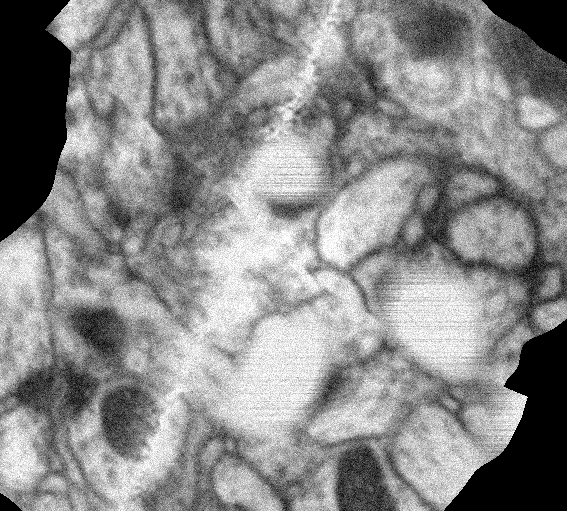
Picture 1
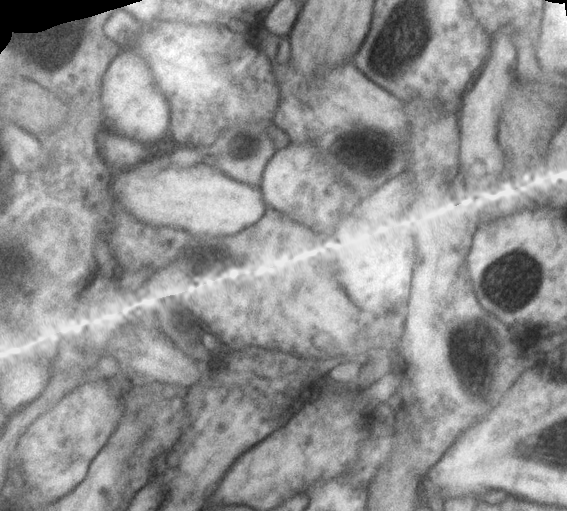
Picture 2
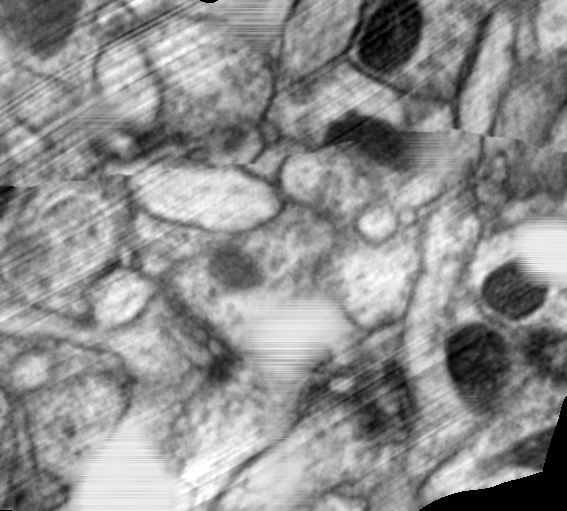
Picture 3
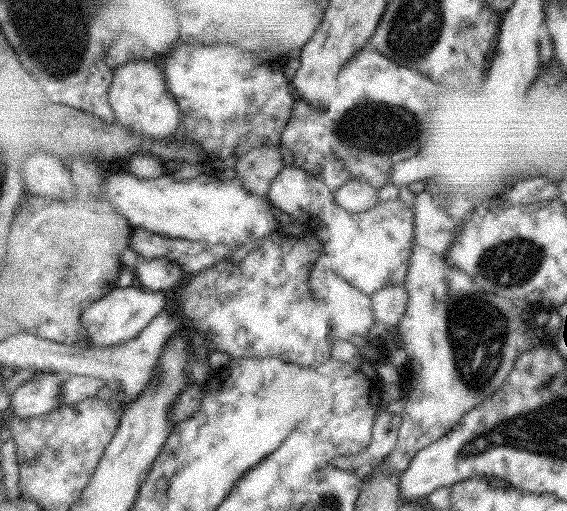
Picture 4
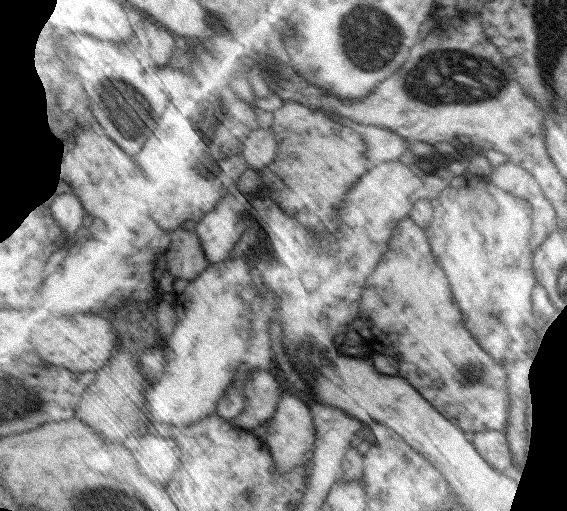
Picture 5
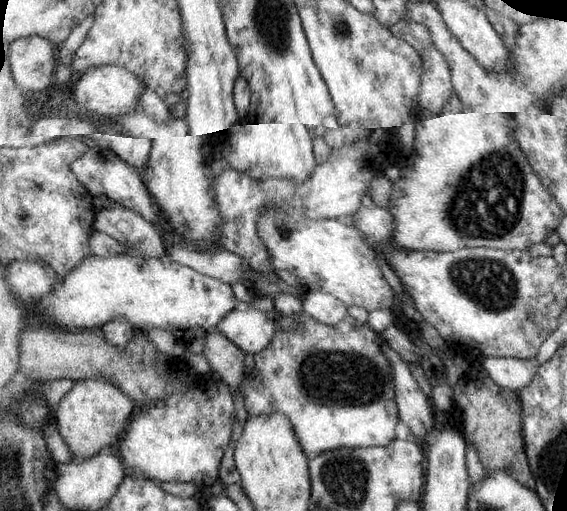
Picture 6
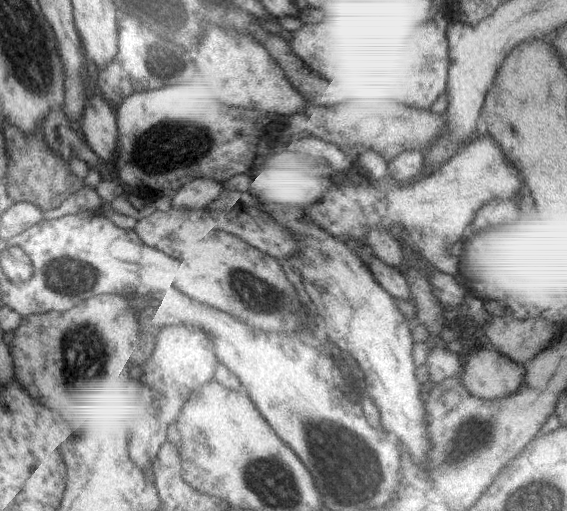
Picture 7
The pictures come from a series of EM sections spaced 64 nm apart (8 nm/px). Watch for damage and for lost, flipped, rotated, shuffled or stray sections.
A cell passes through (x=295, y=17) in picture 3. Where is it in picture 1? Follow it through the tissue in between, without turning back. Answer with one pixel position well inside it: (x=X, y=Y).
(x=439, y=459)

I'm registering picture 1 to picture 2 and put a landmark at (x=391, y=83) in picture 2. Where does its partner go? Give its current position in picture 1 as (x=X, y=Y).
(x=335, y=452)

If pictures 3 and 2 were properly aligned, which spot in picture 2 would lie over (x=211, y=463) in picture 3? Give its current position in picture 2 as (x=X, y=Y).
(x=213, y=451)

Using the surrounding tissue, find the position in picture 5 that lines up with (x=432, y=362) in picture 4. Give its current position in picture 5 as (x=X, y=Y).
(x=460, y=124)

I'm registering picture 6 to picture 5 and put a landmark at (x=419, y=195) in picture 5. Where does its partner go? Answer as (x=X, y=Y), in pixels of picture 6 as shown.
(x=332, y=163)

